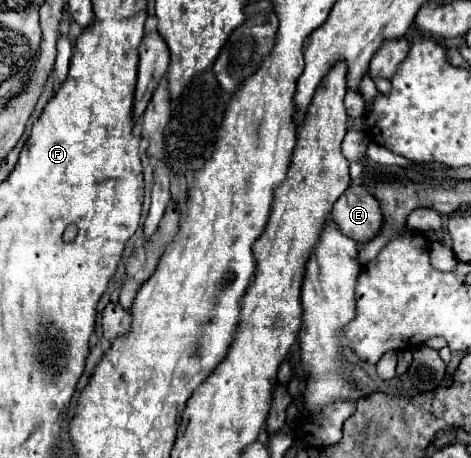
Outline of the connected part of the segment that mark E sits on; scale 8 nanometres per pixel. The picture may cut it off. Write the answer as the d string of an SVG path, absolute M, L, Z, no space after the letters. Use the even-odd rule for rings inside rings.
M350 185L334 203L332 221L356 243L366 243L376 237L382 223L382 211L364 185Z

